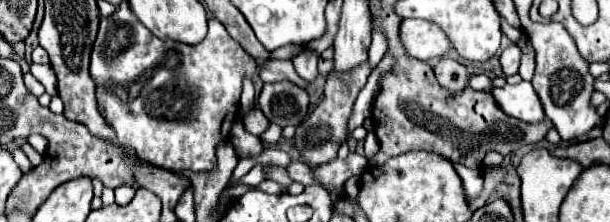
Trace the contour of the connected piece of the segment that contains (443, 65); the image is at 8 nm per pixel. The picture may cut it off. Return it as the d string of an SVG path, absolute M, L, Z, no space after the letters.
M440 58L438 64L434 66L434 74L438 78L438 84L452 94L462 92L464 88L468 88L468 82L470 82L470 74L466 66L450 58Z

